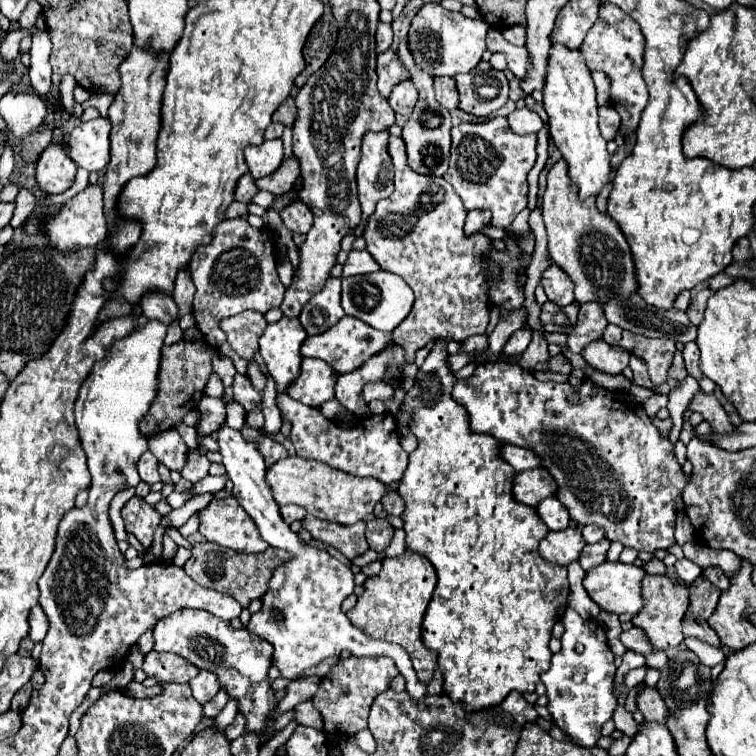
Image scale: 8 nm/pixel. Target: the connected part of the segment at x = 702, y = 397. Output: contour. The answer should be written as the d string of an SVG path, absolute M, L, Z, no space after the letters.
M699 391L693 397L693 401L689 403L689 409L691 411L699 411L705 417L705 421L709 421L709 425L711 425L711 429L715 433L731 435L735 431L735 425L729 421L725 409L721 407L721 403L713 395L707 395L707 393Z

